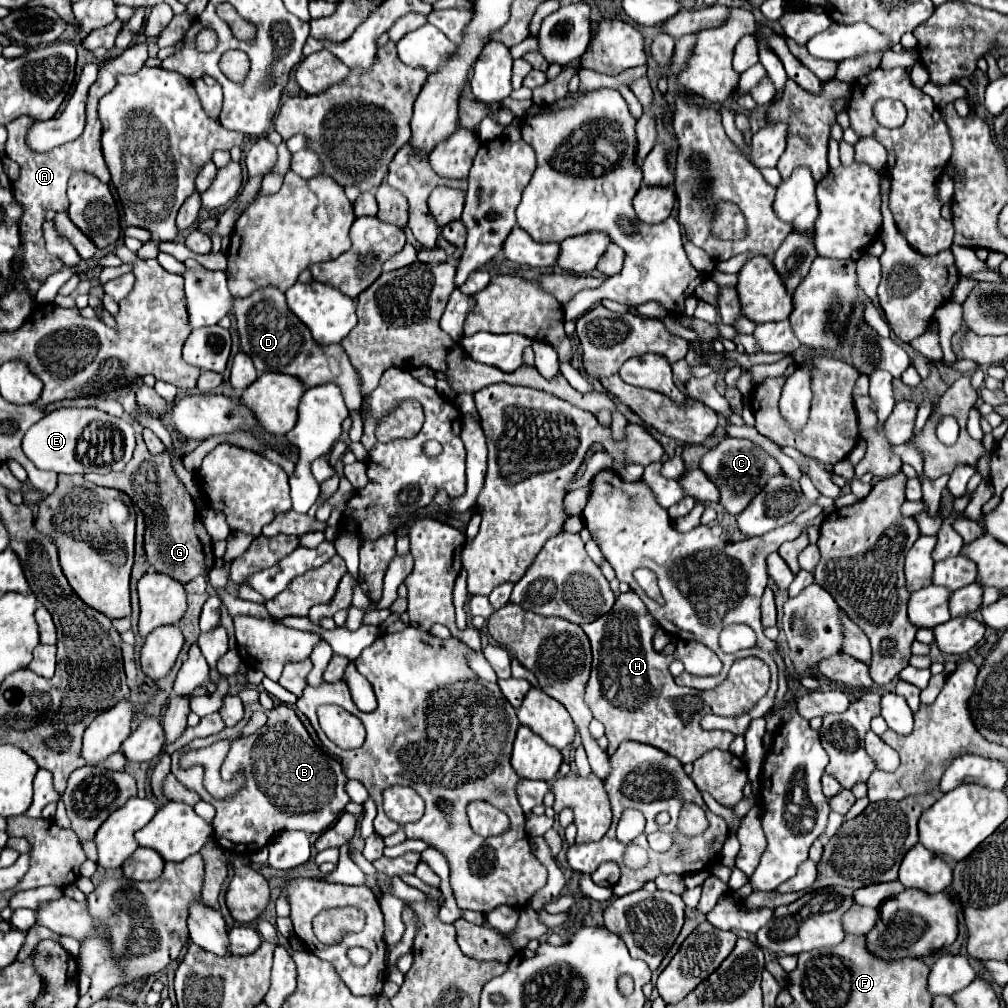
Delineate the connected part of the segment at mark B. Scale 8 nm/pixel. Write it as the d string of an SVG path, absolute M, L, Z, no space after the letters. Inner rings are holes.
M280 704L274 710L266 712L266 716L268 722L248 738L240 736L240 730L248 722L248 716L244 716L244 720L238 726L224 728L222 732L208 738L196 738L186 746L186 750L194 750L210 746L218 740L232 740L230 752L222 766L222 780L230 780L238 768L244 768L246 786L244 790L240 790L238 796L230 800L214 800L204 790L202 766L180 770L178 756L182 754L182 748L172 754L172 774L178 778L178 782L198 792L202 800L210 802L216 808L216 818L212 822L216 842L230 852L240 854L258 852L270 842L270 838L276 832L282 830L322 834L324 830L328 830L328 826L332 826L332 822L350 802L350 796L346 792L348 778L344 776L340 762L328 756L326 752L320 752L320 748L314 744L296 712Z

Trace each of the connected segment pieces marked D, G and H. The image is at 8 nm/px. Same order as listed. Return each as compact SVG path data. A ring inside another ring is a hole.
M266 286L258 288L258 292L252 292L246 298L234 296L232 314L238 324L240 344L244 352L248 352L248 356L254 360L258 374L268 370L268 372L298 376L302 378L306 388L320 386L326 382L336 382L342 388L348 410L360 414L362 396L358 392L358 374L354 372L346 352L340 348L340 344L328 344L328 346L314 344L314 338L310 336L306 324L302 324L298 316L290 312L282 290L278 290L276 286Z
M136 434L134 456L120 474L86 474L86 480L98 486L126 492L132 502L146 514L144 550L154 570L170 574L182 584L186 584L198 574L206 576L210 572L210 568L214 566L212 540L204 524L200 522L200 514L196 512L192 498L176 478L168 452L150 454L142 436Z
M634 592L620 594L606 616L592 624L584 624L582 630L592 642L594 656L592 674L586 686L586 702L594 718L606 728L609 756L626 740L656 746L678 758L682 764L696 762L704 752L714 748L728 750L734 734L726 730L700 728L702 716L724 714L738 718L748 714L750 708L754 708L768 692L770 670L768 664L756 656L736 660L726 682L712 692L678 686L668 670L672 658L666 658L652 648L652 636L658 630L658 622L650 616L648 608Z

